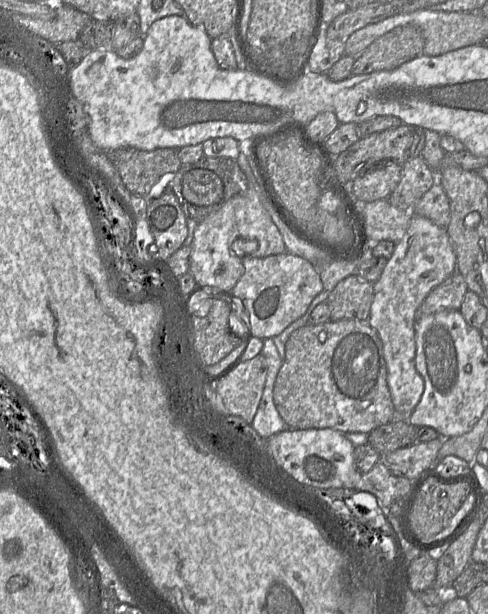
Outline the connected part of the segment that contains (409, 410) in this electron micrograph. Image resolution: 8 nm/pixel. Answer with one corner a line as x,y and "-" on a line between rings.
413,213
404,237
396,243
395,250
388,259
380,278
373,283
374,297
368,323
377,331
383,344
383,355
387,367
387,383
396,419
409,420
424,391
424,380
415,366
416,312
429,292
455,271
456,255
446,232
446,227
440,227
431,220

